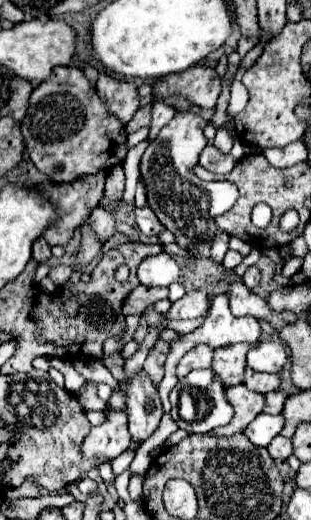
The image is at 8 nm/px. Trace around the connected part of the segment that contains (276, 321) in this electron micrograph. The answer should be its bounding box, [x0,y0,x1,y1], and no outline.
[225,281,295,329]

